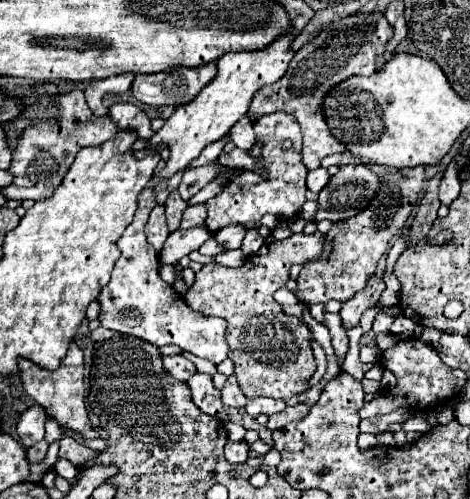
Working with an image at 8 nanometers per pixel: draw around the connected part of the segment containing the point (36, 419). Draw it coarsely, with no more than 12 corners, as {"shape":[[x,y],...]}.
{"shape":[[32,405],[18,417],[26,447],[44,439],[44,407]]}

